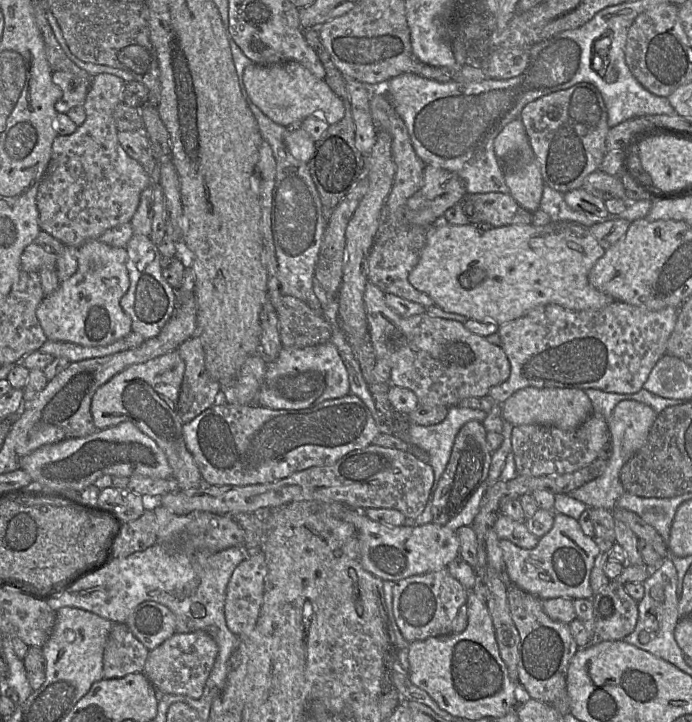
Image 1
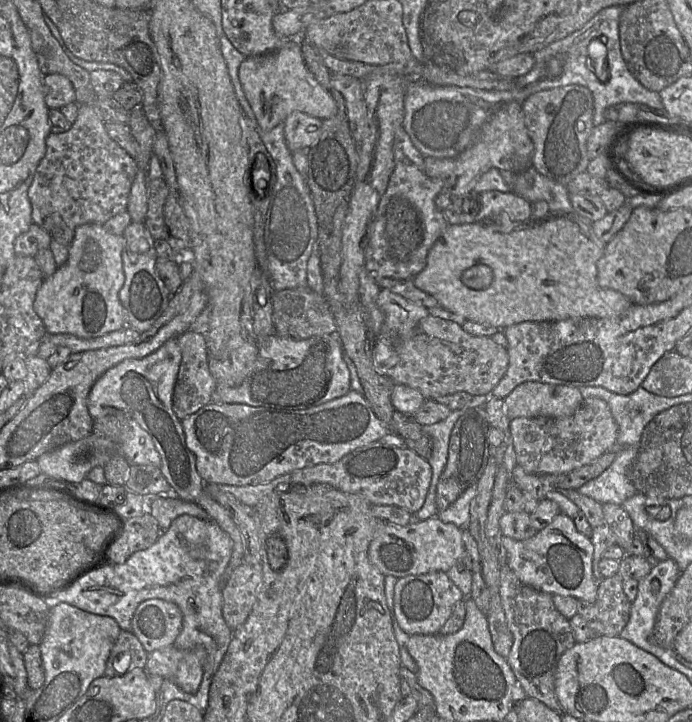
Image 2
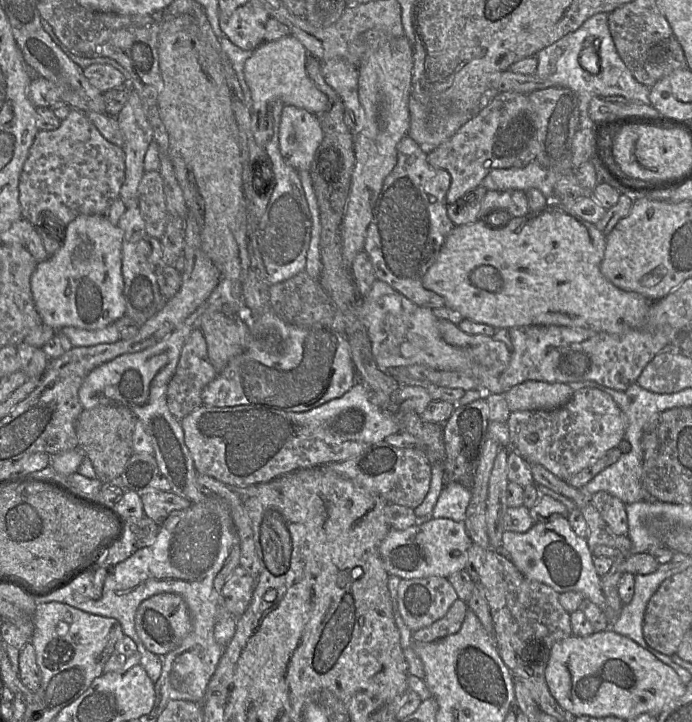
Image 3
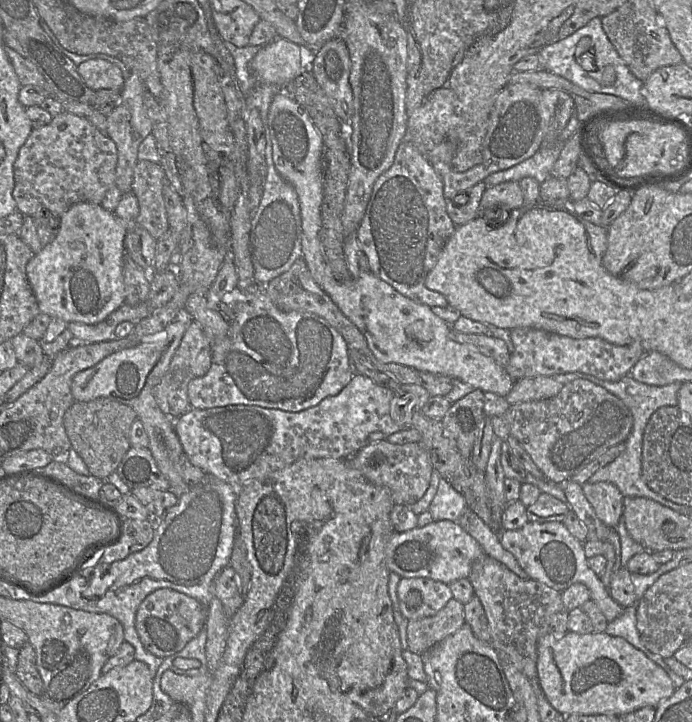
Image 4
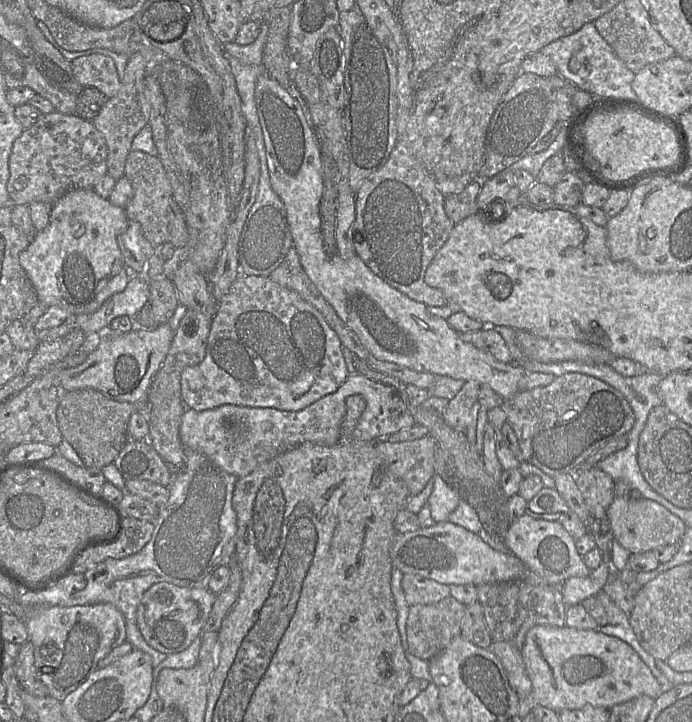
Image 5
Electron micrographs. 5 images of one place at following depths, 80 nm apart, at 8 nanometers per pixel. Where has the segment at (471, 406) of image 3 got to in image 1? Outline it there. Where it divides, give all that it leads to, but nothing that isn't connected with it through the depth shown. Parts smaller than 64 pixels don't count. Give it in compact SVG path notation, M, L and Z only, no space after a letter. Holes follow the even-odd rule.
M469 421L459 430L448 464L440 477L432 500L432 522L445 526L458 515L480 485L488 478L492 452L483 423Z

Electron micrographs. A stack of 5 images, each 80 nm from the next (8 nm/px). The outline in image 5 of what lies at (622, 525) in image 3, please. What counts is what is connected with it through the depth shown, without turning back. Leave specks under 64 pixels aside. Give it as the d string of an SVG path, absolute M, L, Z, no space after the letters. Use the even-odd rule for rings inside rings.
M598 467L574 473L585 505L593 518L607 518L606 512L615 494L615 481Z

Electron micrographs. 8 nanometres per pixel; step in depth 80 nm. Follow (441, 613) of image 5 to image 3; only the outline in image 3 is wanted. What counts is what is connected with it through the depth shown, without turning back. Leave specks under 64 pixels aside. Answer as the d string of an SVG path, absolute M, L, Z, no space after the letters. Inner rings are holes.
M455 600L445 616L427 627L412 632L412 640L428 643L455 634L462 626L467 609L466 602Z

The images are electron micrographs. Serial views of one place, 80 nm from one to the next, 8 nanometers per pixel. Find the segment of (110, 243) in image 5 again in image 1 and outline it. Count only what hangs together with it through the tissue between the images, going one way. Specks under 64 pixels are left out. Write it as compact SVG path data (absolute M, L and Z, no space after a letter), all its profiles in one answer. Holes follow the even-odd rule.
M99 239L90 240L78 248L77 270L58 289L44 296L36 310L36 316L48 340L69 342L84 347L107 346L124 339L132 332L131 319L120 305L121 297L129 288L126 248L113 247Z

